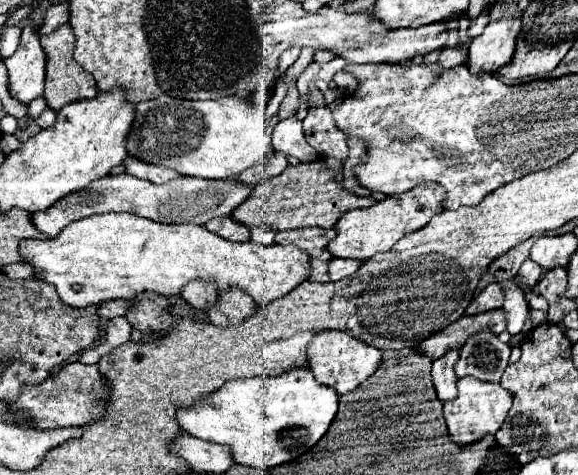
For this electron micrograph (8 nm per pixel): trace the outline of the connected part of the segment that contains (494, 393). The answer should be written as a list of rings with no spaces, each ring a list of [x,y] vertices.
[[[464,377],[458,381],[458,397],[454,401],[444,403],[444,419],[448,425],[450,439],[456,445],[470,445],[480,441],[484,435],[494,435],[512,405],[510,393],[500,385],[500,383],[484,383],[474,377]]]

